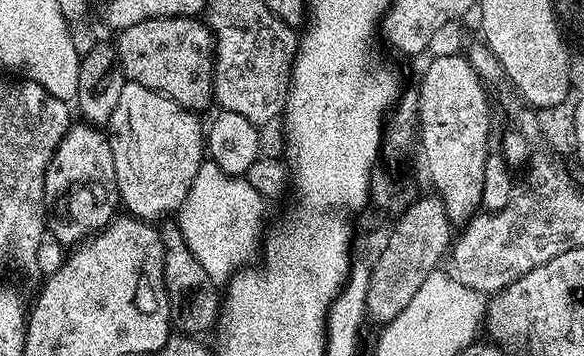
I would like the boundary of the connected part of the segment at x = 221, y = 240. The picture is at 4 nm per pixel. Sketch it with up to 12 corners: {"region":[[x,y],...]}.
{"region":[[201,162],[178,211],[217,284],[257,257],[266,199]]}

